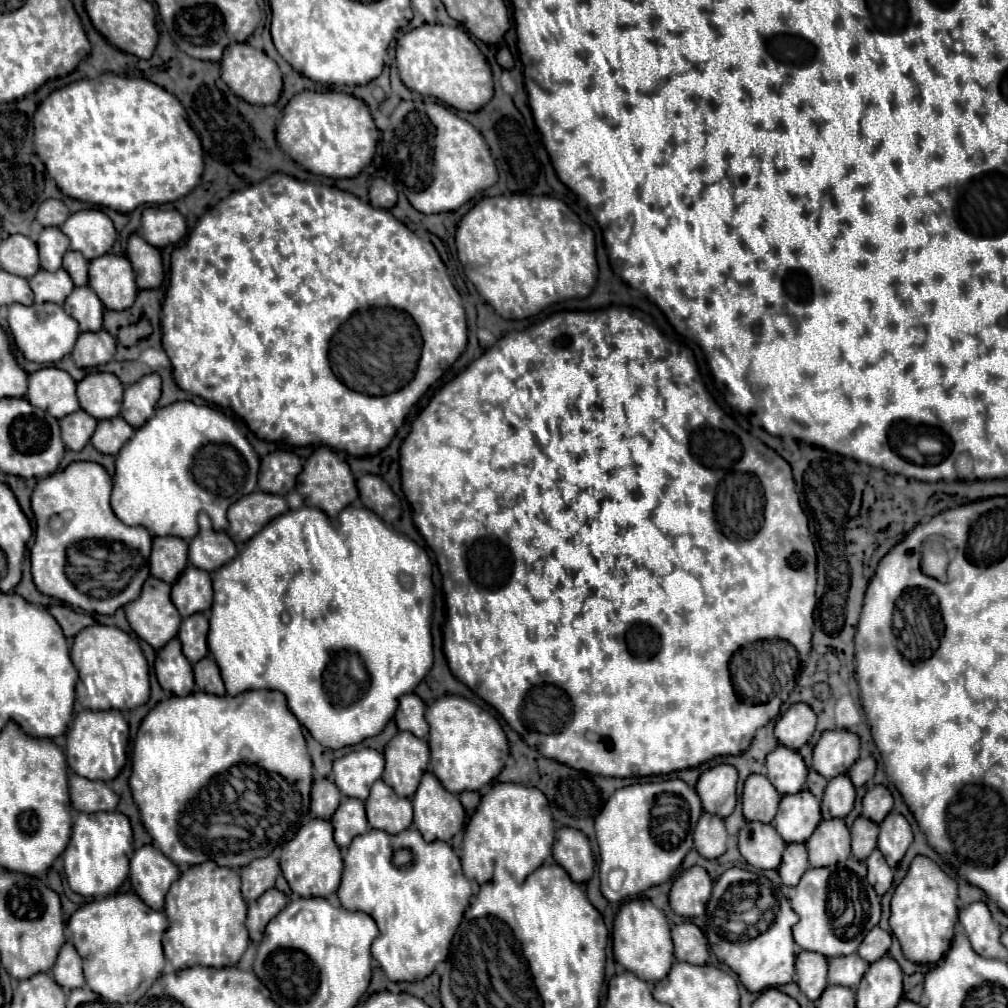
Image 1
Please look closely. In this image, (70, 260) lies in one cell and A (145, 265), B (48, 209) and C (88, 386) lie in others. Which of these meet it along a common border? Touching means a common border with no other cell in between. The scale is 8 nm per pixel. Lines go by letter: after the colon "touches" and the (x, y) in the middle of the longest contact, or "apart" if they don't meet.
A: apart
B: apart
C: apart

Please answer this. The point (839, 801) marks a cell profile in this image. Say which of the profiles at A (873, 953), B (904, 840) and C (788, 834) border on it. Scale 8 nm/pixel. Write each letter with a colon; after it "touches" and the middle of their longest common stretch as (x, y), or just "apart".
A: apart
B: apart
C: touches (819, 810)

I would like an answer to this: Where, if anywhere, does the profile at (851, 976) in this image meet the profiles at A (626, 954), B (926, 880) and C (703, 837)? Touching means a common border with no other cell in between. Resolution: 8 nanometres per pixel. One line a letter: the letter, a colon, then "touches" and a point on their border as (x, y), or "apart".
A: apart
B: apart
C: apart

